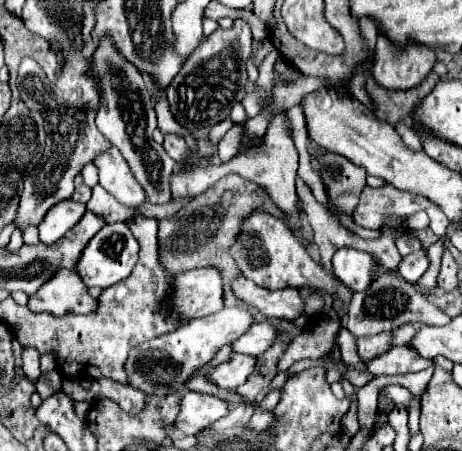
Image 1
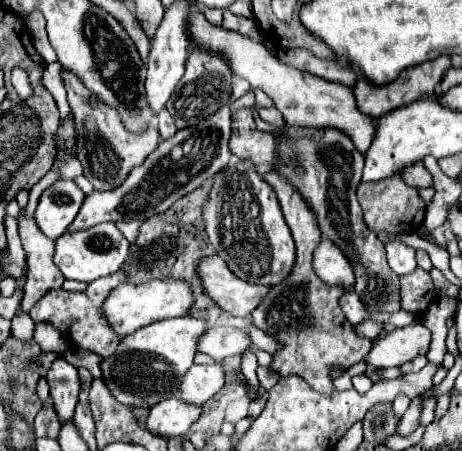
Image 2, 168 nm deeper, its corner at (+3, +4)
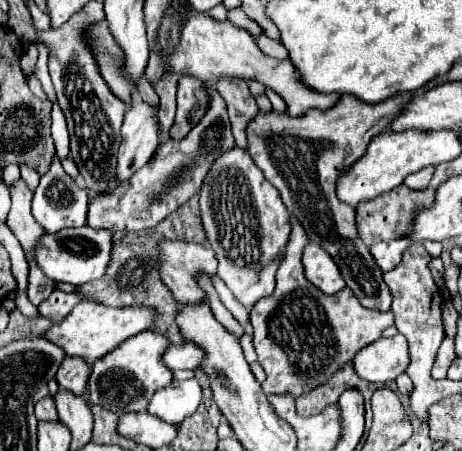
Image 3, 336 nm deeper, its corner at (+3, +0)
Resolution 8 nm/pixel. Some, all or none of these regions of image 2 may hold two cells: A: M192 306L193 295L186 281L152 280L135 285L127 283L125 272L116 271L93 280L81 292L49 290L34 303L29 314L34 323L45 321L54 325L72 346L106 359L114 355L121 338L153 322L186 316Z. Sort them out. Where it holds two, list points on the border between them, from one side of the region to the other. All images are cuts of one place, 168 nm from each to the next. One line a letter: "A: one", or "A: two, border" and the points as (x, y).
A: two, border (126, 283), (120, 283), (115, 287), (100, 307), (100, 312), (107, 323), (121, 337)

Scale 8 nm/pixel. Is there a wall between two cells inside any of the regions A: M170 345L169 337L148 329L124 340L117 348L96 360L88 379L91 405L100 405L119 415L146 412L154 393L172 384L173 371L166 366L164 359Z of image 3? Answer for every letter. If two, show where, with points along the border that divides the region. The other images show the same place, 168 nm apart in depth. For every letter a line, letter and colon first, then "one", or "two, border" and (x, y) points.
A: one

